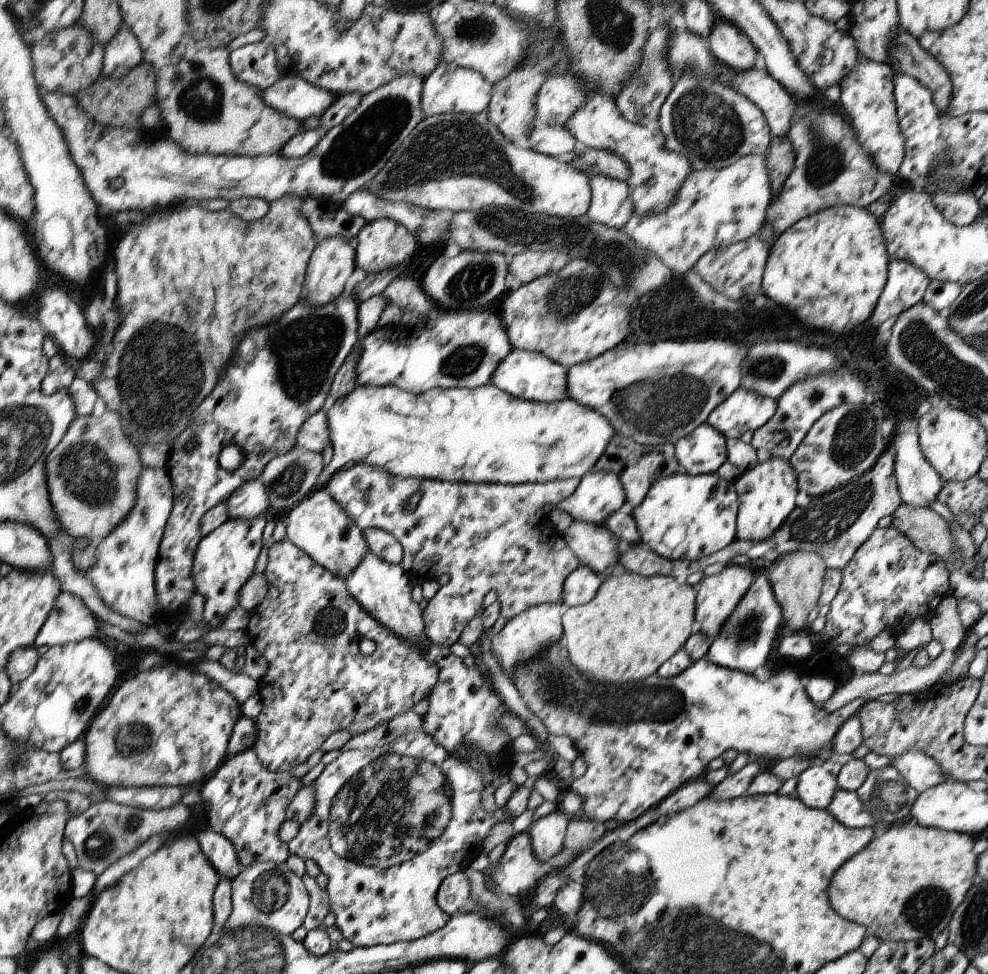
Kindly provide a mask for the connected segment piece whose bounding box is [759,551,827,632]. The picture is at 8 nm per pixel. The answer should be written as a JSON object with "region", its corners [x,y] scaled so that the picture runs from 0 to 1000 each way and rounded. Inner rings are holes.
{"region":[[[808,566],[790,571],[784,577],[781,585],[771,585],[771,581],[768,580],[769,586],[773,587],[779,597],[784,615],[790,622],[794,639],[800,647],[812,649],[812,645],[816,645],[814,641],[816,641],[820,626],[829,620],[833,606],[834,587],[837,587],[834,576],[835,574],[828,571],[828,568]]]}

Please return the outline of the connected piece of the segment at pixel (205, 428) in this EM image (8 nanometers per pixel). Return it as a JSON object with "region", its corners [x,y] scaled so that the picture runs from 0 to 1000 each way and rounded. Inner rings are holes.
{"region":[[[355,302],[351,306],[342,306],[327,315],[316,315],[310,312],[310,310],[302,310],[294,318],[290,318],[282,329],[279,328],[273,333],[270,333],[269,336],[260,336],[249,342],[249,347],[242,353],[242,357],[238,359],[235,371],[232,372],[226,387],[222,390],[222,394],[219,395],[218,399],[214,402],[214,407],[209,408],[201,417],[198,418],[198,421],[195,421],[191,436],[172,455],[172,466],[168,479],[170,483],[174,483],[173,495],[178,495],[178,524],[173,524],[172,532],[169,536],[170,548],[165,549],[164,561],[161,564],[160,583],[157,584],[158,606],[160,607],[161,624],[163,628],[168,630],[177,629],[179,626],[182,626],[182,624],[188,624],[188,616],[198,609],[194,581],[196,579],[198,562],[204,554],[204,532],[219,518],[229,516],[234,510],[234,507],[237,506],[243,498],[260,492],[266,486],[271,474],[296,462],[298,458],[302,456],[302,446],[306,441],[308,435],[310,435],[314,428],[319,427],[330,415],[332,409],[334,409],[335,394],[336,391],[339,390],[340,383],[346,378],[348,371],[351,370],[355,361],[359,358],[362,349],[364,349],[361,345],[361,322],[362,307],[359,306],[358,302]],[[194,452],[195,461],[192,461],[190,466],[186,466],[185,459],[188,459]],[[230,458],[242,458],[243,462],[247,465],[247,474],[245,474],[245,478],[242,478],[239,483],[227,483],[227,480],[223,478],[223,465],[225,461]]]}

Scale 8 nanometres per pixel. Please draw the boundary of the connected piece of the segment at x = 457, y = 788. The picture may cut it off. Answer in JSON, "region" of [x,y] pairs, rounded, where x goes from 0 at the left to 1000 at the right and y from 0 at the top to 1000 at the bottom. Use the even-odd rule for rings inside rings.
{"region":[[[425,749],[393,764],[383,764],[378,769],[345,772],[320,799],[317,805],[318,832],[304,847],[302,857],[293,864],[293,874],[308,884],[318,883],[330,897],[330,913],[339,949],[347,963],[354,965],[359,972],[420,966],[455,946],[455,939],[443,927],[445,909],[457,895],[468,894],[468,889],[474,889],[476,883],[486,879],[490,856],[494,856],[500,844],[506,842],[506,831],[511,831],[511,828],[503,830],[500,835],[488,832],[486,815],[491,806],[488,793],[483,792],[484,787],[479,787],[472,779],[453,774],[445,763]],[[428,852],[435,852],[435,860],[427,859],[431,858]]]}

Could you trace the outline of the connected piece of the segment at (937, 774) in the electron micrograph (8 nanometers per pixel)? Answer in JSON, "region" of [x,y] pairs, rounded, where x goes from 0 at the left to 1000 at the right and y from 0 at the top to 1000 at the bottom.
{"region":[[[920,770],[916,775],[903,778],[903,784],[917,800],[917,803],[926,809],[929,815],[940,809],[962,801],[953,787],[938,774]]]}

